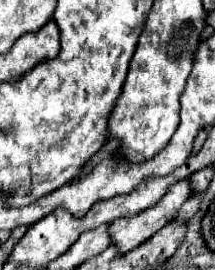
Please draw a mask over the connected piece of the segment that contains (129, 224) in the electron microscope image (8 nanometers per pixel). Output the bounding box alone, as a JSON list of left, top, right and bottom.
[108,179,190,251]

